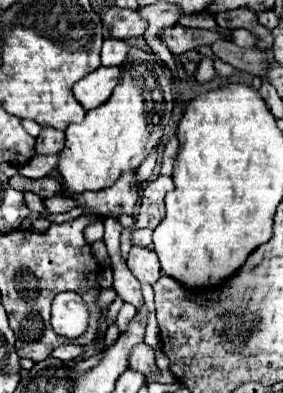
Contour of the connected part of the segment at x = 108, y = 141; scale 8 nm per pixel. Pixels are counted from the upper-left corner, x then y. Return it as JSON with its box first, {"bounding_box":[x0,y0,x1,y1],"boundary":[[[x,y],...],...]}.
{"bounding_box":[57,48,173,196],"boundary":[[[131,48],[121,66],[121,80],[111,98],[95,110],[89,110],[85,120],[69,124],[65,130],[67,142],[59,152],[57,172],[69,196],[89,190],[101,190],[119,180],[125,172],[137,172],[143,160],[153,152],[163,136],[173,110],[171,72],[163,68],[157,54]]]}

